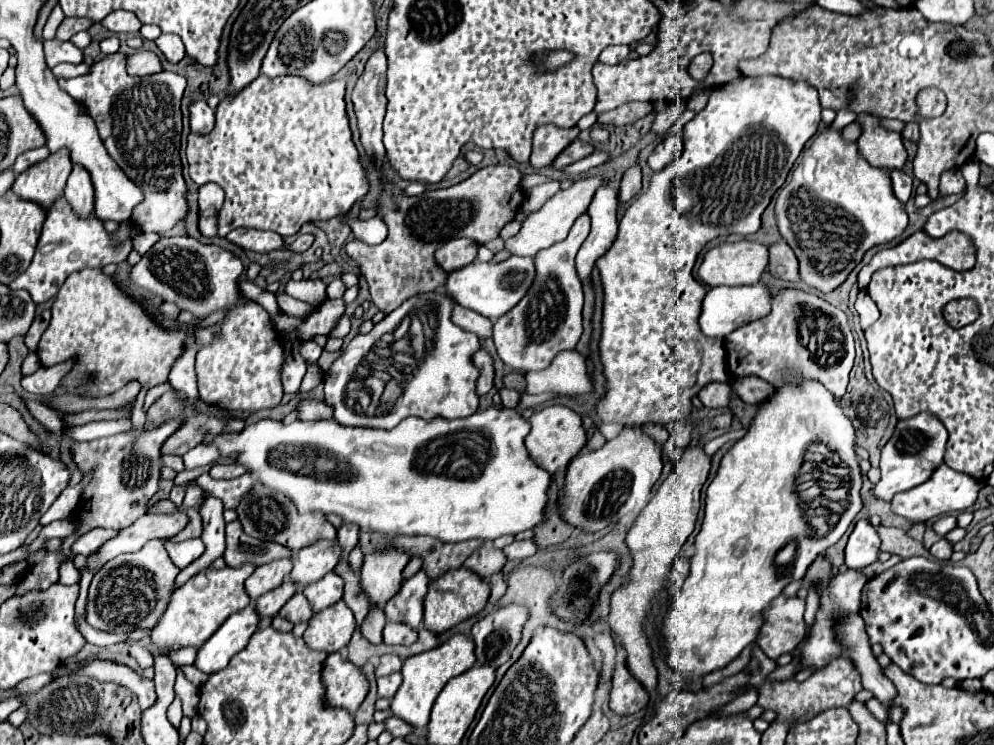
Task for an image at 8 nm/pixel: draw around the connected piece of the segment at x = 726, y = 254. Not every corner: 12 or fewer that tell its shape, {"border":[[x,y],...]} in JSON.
{"border":[[723,243],[705,253],[699,279],[751,285],[767,267],[767,247]]}

